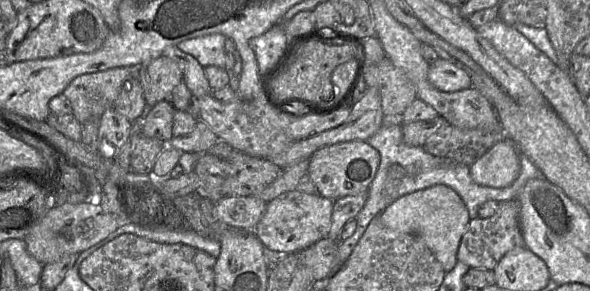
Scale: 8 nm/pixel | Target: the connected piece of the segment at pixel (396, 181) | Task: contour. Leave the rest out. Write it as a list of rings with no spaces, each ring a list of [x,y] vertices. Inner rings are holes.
[[[385,126],[368,138],[366,142],[380,154],[380,164],[368,189],[368,198],[362,210],[356,216],[357,226],[353,234],[344,242],[339,242],[338,254],[343,265],[364,234],[371,220],[379,215],[398,198],[417,190],[422,190],[435,185],[445,185],[455,190],[462,198],[470,219],[479,217],[480,206],[488,201],[495,200],[499,203],[516,199],[525,184],[535,178],[544,178],[541,171],[523,153],[519,151],[520,173],[518,178],[508,187],[492,188],[476,184],[470,175],[470,166],[459,164],[449,158],[437,157],[429,154],[423,146],[410,146],[403,140],[401,126]]]

